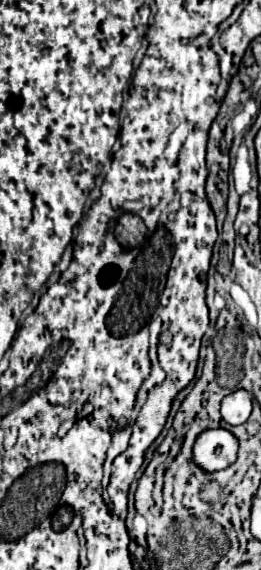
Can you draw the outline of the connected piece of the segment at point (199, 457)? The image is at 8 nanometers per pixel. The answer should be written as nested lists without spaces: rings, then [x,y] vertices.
[[[224,428],[206,430],[196,440],[194,462],[208,472],[216,472],[228,468],[236,460],[236,450],[238,440],[228,430]]]

